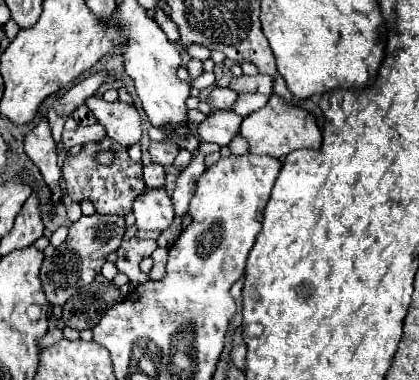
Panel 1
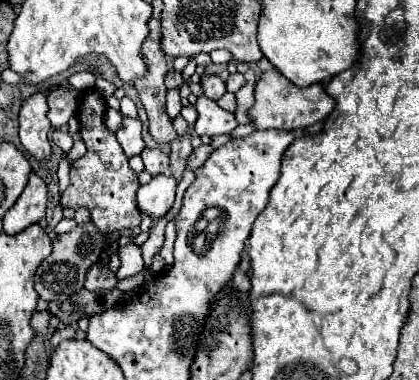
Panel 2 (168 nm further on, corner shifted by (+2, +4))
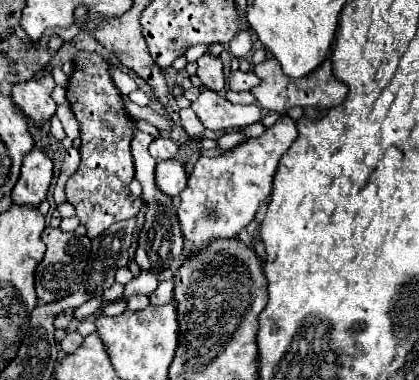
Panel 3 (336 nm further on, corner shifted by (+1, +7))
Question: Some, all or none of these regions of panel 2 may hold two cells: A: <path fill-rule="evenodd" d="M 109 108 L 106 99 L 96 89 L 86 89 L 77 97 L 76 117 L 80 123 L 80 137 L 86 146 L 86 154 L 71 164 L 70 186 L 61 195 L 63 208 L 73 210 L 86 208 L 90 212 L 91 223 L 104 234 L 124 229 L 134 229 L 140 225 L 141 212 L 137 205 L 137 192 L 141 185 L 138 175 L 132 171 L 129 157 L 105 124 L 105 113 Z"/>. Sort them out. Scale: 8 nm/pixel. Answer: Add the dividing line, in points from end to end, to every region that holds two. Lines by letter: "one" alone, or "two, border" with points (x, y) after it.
A: one

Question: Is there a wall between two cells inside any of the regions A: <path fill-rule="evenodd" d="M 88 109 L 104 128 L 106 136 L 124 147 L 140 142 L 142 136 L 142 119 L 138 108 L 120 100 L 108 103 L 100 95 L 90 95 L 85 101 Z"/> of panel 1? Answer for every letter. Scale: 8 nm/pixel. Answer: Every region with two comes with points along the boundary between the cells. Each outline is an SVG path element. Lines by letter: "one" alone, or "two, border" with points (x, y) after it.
A: one

